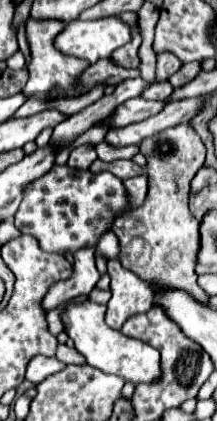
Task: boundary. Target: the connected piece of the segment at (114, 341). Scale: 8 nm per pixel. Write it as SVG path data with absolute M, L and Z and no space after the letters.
M84 301L78 305L66 307L66 313L62 315L62 323L64 323L64 331L72 339L74 347L86 357L88 365L92 365L104 373L118 375L124 381L130 381L134 385L156 383L162 377L160 353L154 347L150 347L134 337L126 337L124 333L110 329L104 323L104 311L106 311L106 305L96 305L92 301Z

